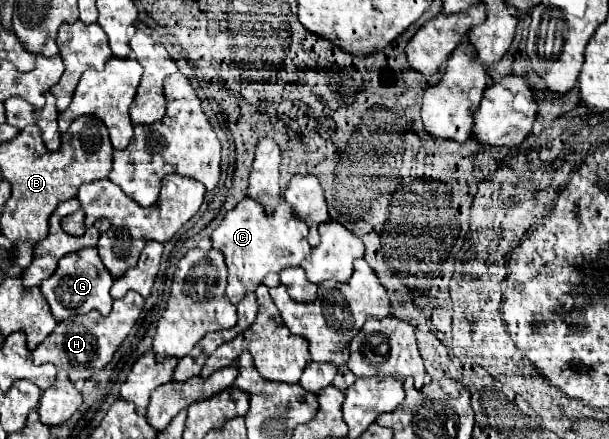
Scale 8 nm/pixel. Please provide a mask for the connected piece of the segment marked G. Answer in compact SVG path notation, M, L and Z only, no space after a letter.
M82 249L80 253L72 253L72 257L64 257L64 261L60 261L56 273L52 277L48 277L48 281L40 283L40 291L44 293L56 321L66 321L78 313L84 315L94 309L106 317L110 313L112 301L114 301L110 297L112 283L114 283L114 279L104 269L96 249Z

